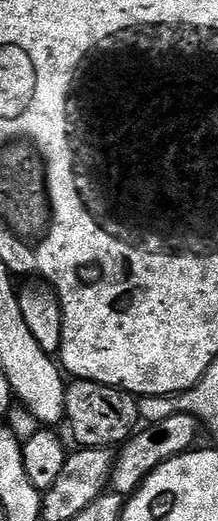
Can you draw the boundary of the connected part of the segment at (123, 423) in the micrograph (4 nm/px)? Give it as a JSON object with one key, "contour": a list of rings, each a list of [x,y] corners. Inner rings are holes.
{"contour":[[[76,379],[64,390],[64,421],[77,446],[89,449],[116,447],[127,441],[137,428],[138,401],[121,389]]]}

